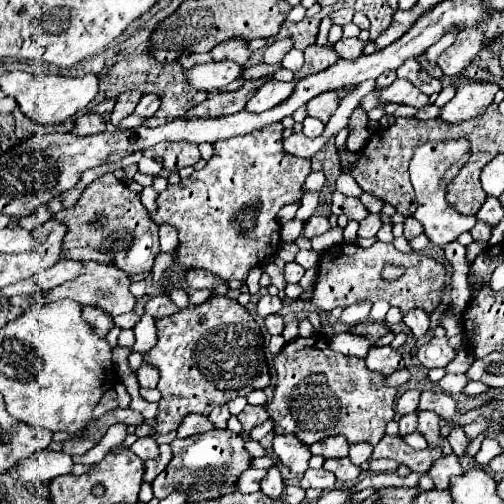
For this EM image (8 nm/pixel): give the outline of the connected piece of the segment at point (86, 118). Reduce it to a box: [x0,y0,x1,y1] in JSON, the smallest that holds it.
[75,112,107,134]

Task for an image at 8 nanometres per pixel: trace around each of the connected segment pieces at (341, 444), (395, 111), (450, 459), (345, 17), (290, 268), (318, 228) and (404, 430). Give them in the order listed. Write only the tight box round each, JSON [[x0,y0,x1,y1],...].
[[309,436,349,458],[385,104,417,116],[427,452,463,490],[329,8,353,26],[285,262,305,284],[303,216,331,240],[399,412,417,436]]

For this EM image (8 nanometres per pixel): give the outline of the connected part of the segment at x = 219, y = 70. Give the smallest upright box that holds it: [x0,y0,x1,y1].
[185,62,241,92]

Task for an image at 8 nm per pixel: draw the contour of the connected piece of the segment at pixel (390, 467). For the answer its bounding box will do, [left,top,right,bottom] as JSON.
[370,459,399,473]

